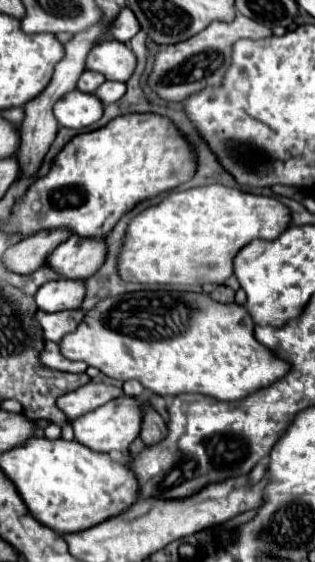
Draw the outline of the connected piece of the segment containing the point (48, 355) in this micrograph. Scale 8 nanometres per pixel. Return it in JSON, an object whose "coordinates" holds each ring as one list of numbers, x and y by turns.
{"coordinates":[[55,342,45,344,45,350,41,352,41,364,49,366,49,368,55,368,55,370,63,370,63,372,75,372,75,374,87,370,87,364,65,360,65,356,61,356,59,344,55,344]]}

